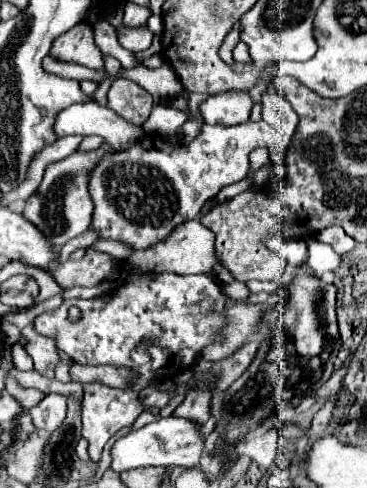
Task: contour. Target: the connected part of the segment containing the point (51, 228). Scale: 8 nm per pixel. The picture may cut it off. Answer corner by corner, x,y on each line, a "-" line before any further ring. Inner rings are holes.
101,144
97,150
75,152
45,168
43,182
37,188
37,192
27,200
23,216
29,222
35,222
35,226
39,226
39,230
43,230
43,234
47,234
47,238
51,238
51,242
55,242
55,246
63,246
65,242
83,234
91,226
93,200
91,200
89,188
87,188
89,176
93,172
93,168
113,152
115,150
109,144

